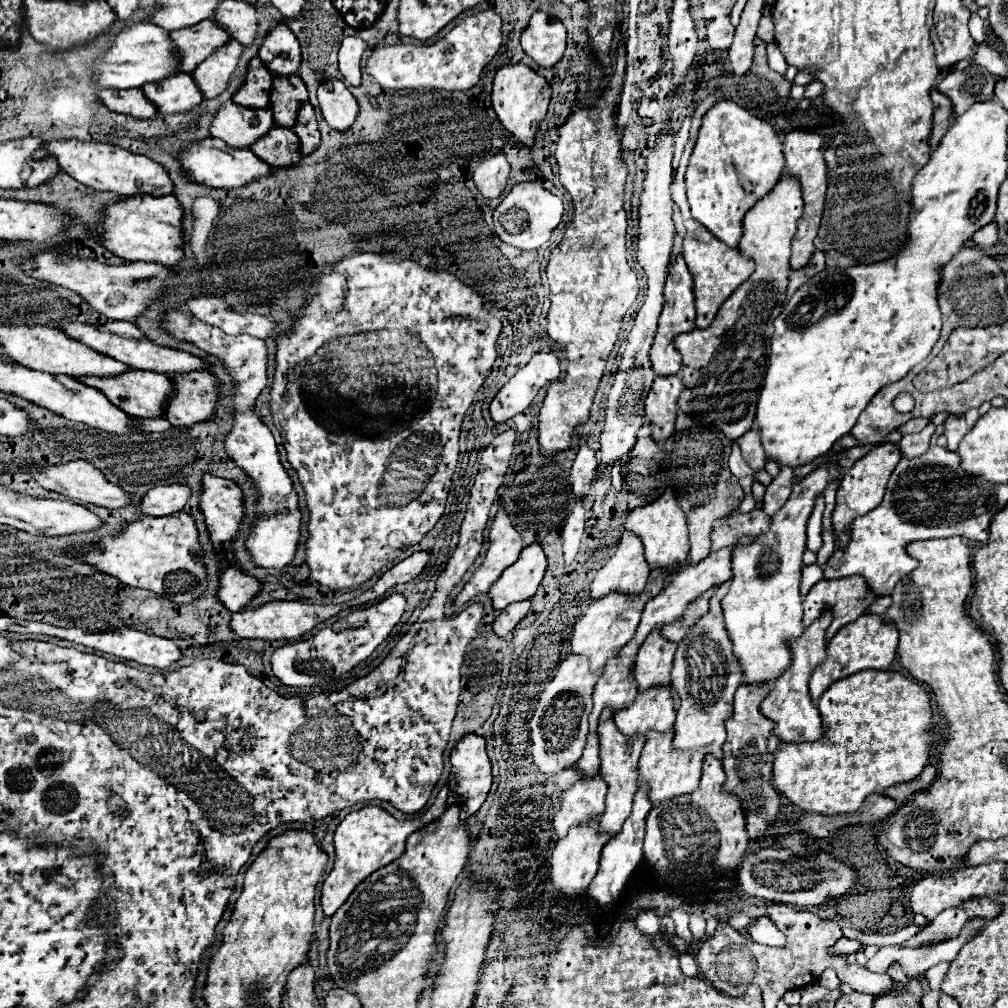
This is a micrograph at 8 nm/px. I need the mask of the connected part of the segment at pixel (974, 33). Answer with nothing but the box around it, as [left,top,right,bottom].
[969,2,986,44]

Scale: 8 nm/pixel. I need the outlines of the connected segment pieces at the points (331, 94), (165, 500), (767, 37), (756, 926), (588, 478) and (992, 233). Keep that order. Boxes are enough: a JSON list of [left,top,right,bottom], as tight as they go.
[[318,79,358,131],[140,485,190,517],[756,15,774,43],[748,917,786,947],[570,439,598,497],[972,223,998,247]]

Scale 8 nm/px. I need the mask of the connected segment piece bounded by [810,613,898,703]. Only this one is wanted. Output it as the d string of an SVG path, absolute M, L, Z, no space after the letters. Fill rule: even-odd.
M862 615L854 623L842 627L826 647L826 659L814 669L810 677L810 695L812 701L818 703L820 695L838 679L848 677L862 669L888 669L896 657L898 647L898 631L896 625L886 623L880 615Z

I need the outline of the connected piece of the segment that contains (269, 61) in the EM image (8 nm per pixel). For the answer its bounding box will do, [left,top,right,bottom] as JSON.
[258,23,300,75]

